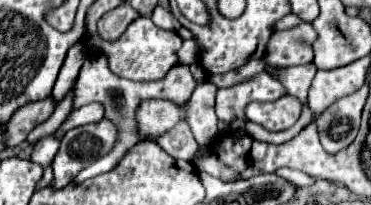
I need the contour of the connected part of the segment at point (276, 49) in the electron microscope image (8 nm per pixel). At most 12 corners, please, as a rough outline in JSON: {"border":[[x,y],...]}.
{"border":[[310,23],[276,31],[264,55],[268,65],[312,61]]}

